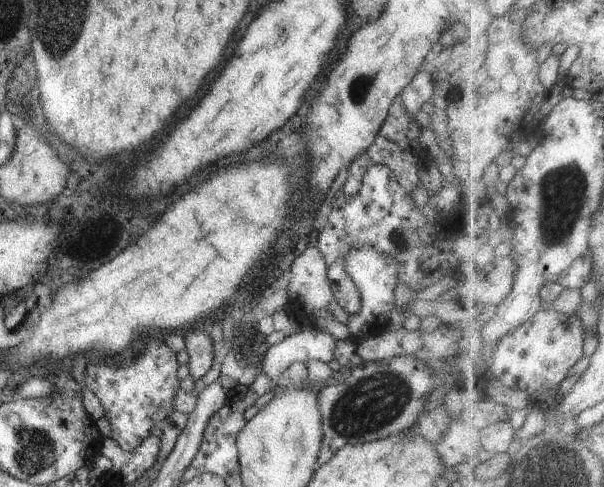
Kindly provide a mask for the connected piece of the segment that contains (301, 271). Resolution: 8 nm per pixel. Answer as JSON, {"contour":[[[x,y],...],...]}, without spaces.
{"contour":[[[309,247],[297,256],[292,263],[291,267],[291,281],[289,281],[289,301],[286,303],[285,310],[287,314],[294,317],[301,326],[306,324],[307,326],[317,328],[315,323],[315,312],[318,309],[326,309],[333,313],[333,315],[341,321],[346,323],[350,318],[348,314],[335,299],[333,292],[331,291],[331,282],[328,278],[328,267],[323,257],[323,254],[317,249],[317,247]]]}

